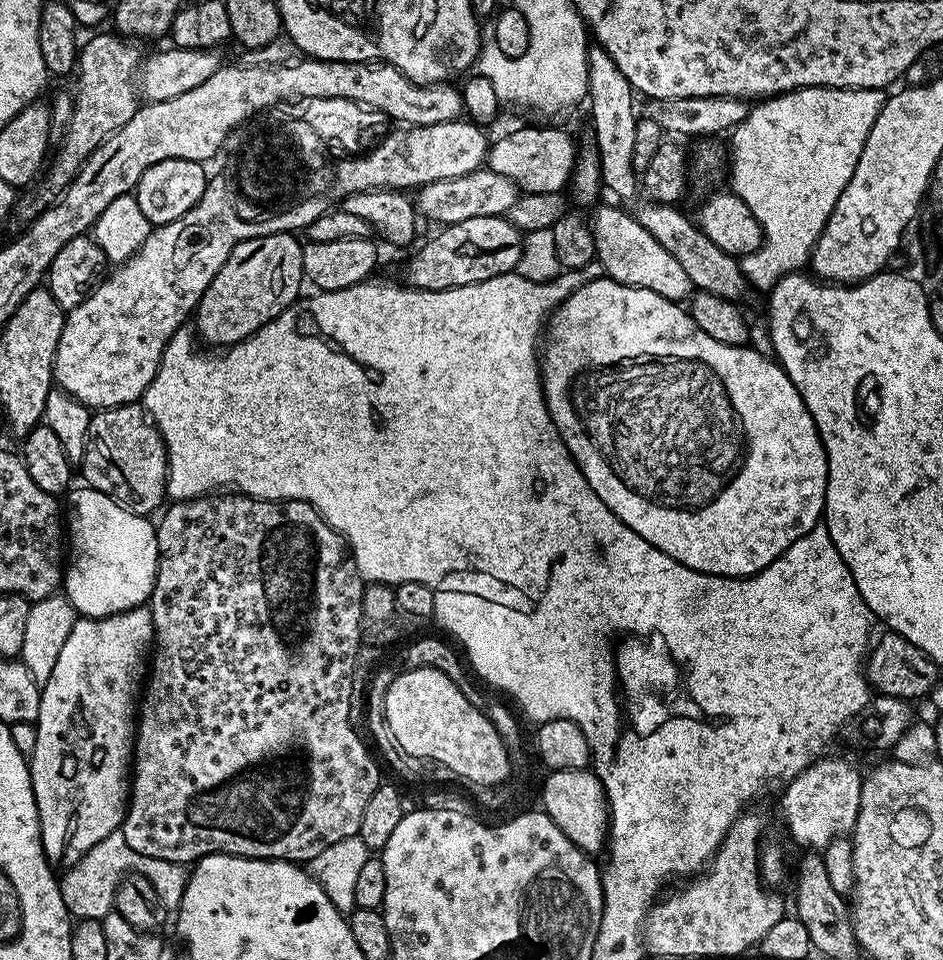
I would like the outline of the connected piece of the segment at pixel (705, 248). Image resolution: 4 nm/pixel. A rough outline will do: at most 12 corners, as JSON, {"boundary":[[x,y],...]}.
{"boundary":[[655,202],[636,220],[686,270],[693,289],[739,301],[737,257],[679,207]]}

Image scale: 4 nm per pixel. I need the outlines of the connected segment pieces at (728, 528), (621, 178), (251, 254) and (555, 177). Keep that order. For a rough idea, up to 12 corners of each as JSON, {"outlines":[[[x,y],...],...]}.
{"outlines":[[[607,278],[551,313],[544,401],[590,487],[695,572],[821,523],[775,359]],[[599,46],[588,49],[588,95],[603,187],[628,200],[634,89]],[[292,232],[234,246],[196,305],[205,345],[242,342],[296,303]],[[516,128],[486,164],[521,193],[563,193],[577,141],[560,128]]]}

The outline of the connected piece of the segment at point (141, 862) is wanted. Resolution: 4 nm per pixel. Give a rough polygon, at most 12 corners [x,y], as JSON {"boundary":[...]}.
{"boundary":[[123,831],[102,838],[63,873],[69,917],[103,921],[133,874],[179,909],[185,865],[130,850]]}

